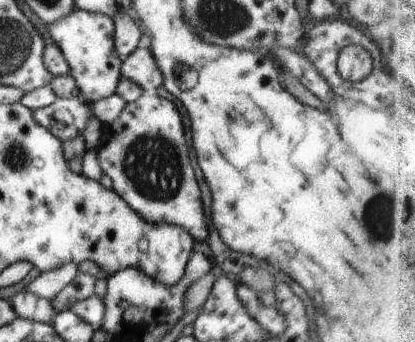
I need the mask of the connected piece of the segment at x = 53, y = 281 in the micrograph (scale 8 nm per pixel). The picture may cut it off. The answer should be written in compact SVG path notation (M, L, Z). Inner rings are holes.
M70 261L57 269L51 270L49 273L41 273L23 291L28 291L36 296L50 300L57 296L69 283L73 282L77 274L77 264Z

